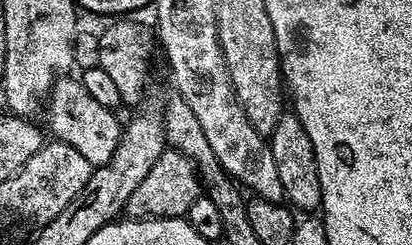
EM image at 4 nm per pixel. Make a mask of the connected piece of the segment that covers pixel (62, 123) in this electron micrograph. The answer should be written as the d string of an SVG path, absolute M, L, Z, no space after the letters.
M59 77L48 95L48 101L44 106L44 115L50 121L50 130L57 141L68 144L88 160L90 167L103 166L116 152L116 144L120 140L124 126L118 123L118 114L115 111L104 108L104 104L98 103L92 96L88 96L88 88L77 77Z

